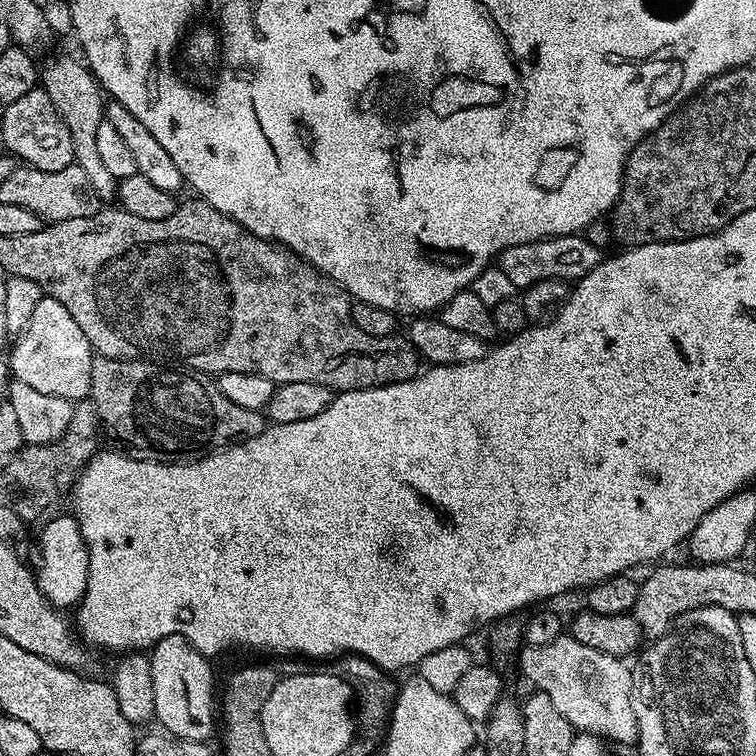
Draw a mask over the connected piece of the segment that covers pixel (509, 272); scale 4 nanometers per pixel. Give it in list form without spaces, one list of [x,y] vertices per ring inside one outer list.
[[[573,234],[571,236],[549,236],[546,240],[522,242],[518,246],[510,246],[502,250],[498,257],[500,272],[513,284],[517,290],[534,286],[534,282],[543,280],[563,280],[575,282],[580,280],[590,270],[600,265],[602,250],[588,241],[587,235]]]

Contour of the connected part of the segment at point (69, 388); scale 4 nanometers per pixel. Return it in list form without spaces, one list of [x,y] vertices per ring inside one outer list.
[[[44,295],[42,302],[38,302],[26,330],[15,337],[11,348],[11,375],[29,384],[33,390],[73,402],[79,402],[83,396],[85,399],[91,393],[90,374],[94,359],[92,347],[86,334],[82,334],[78,327],[78,322],[74,322],[70,310],[66,310],[66,306],[62,306],[62,302],[58,302],[53,296]]]

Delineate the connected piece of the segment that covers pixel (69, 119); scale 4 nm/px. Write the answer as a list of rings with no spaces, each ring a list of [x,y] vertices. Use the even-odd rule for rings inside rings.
[[[56,56],[45,68],[43,65],[42,87],[46,94],[50,94],[50,102],[54,102],[58,114],[62,114],[66,130],[70,130],[70,142],[74,142],[74,163],[86,170],[90,186],[94,186],[94,194],[98,194],[100,201],[112,202],[116,200],[118,181],[114,174],[110,174],[110,170],[106,170],[94,139],[94,134],[98,134],[98,126],[106,119],[106,96],[95,76],[77,60],[72,56]]]

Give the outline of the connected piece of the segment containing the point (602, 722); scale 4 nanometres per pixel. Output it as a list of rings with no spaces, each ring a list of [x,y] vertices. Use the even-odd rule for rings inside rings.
[[[561,634],[546,646],[524,646],[518,653],[520,672],[533,685],[537,692],[544,692],[550,702],[558,709],[558,714],[572,724],[577,733],[590,732],[601,738],[609,736],[612,740],[621,740],[624,744],[635,745],[640,739],[638,722],[632,709],[632,668],[627,659],[602,654],[602,650],[593,650],[591,646],[582,646],[570,634]]]

